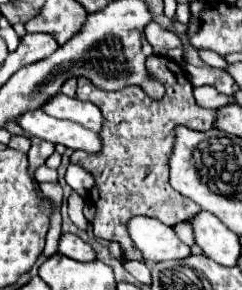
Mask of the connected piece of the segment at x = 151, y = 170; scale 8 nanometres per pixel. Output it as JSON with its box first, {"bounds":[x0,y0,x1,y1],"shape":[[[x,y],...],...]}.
{"bounds":[70,56,216,260],"shape":[[[150,56],[146,60],[148,72],[162,80],[166,96],[162,100],[150,100],[138,86],[128,86],[118,92],[104,92],[86,78],[78,80],[76,98],[96,104],[104,114],[104,128],[100,132],[102,152],[88,154],[76,150],[70,156],[72,164],[80,164],[94,176],[94,188],[88,192],[88,200],[96,206],[96,216],[92,220],[92,232],[96,238],[118,242],[122,250],[122,260],[144,260],[140,250],[128,238],[128,220],[134,216],[150,216],[168,226],[192,220],[200,208],[172,190],[168,182],[168,158],[172,156],[174,130],[176,126],[186,126],[190,130],[210,130],[216,128],[216,110],[200,108],[192,94],[192,84],[188,82],[184,70],[168,58]]]}

